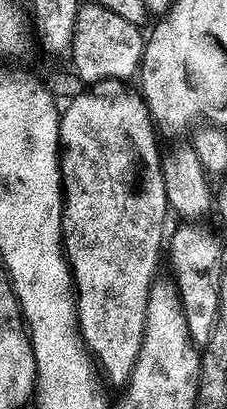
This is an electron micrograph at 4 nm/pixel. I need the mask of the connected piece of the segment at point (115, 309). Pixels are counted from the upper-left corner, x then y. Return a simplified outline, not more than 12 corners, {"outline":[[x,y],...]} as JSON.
{"outline":[[143,95],[61,110],[79,334],[126,387],[169,207]]}

